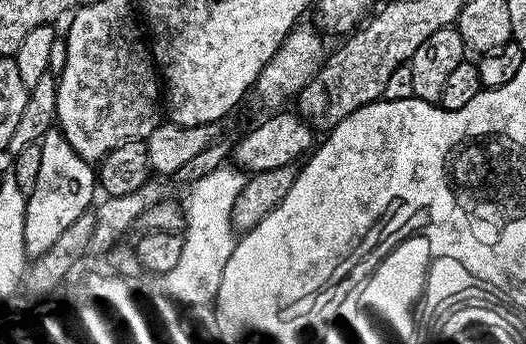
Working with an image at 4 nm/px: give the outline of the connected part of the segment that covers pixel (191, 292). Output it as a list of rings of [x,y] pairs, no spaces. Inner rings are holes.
[[[222,166],[213,170],[186,189],[185,227],[181,233],[181,259],[173,270],[158,277],[159,292],[176,300],[179,306],[211,304],[217,290],[221,290],[221,278],[225,275],[225,262],[233,254],[237,233],[233,222],[233,202],[247,185],[248,177],[239,166]],[[231,167],[231,168],[229,168]]]

